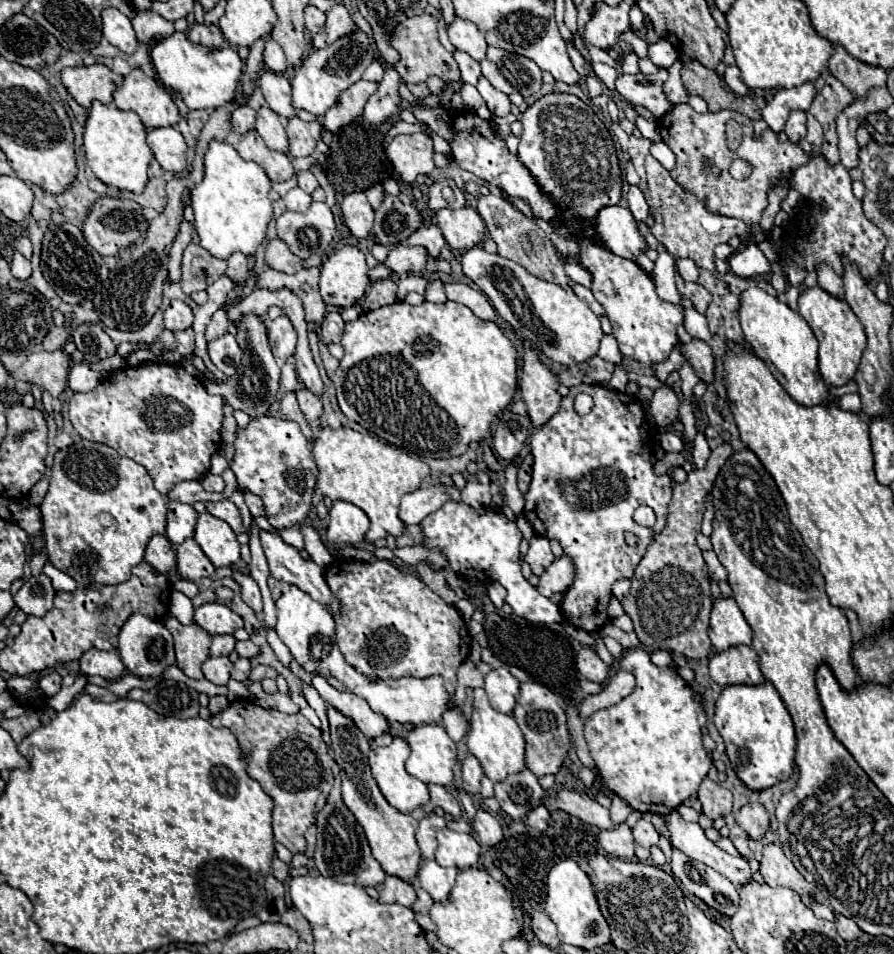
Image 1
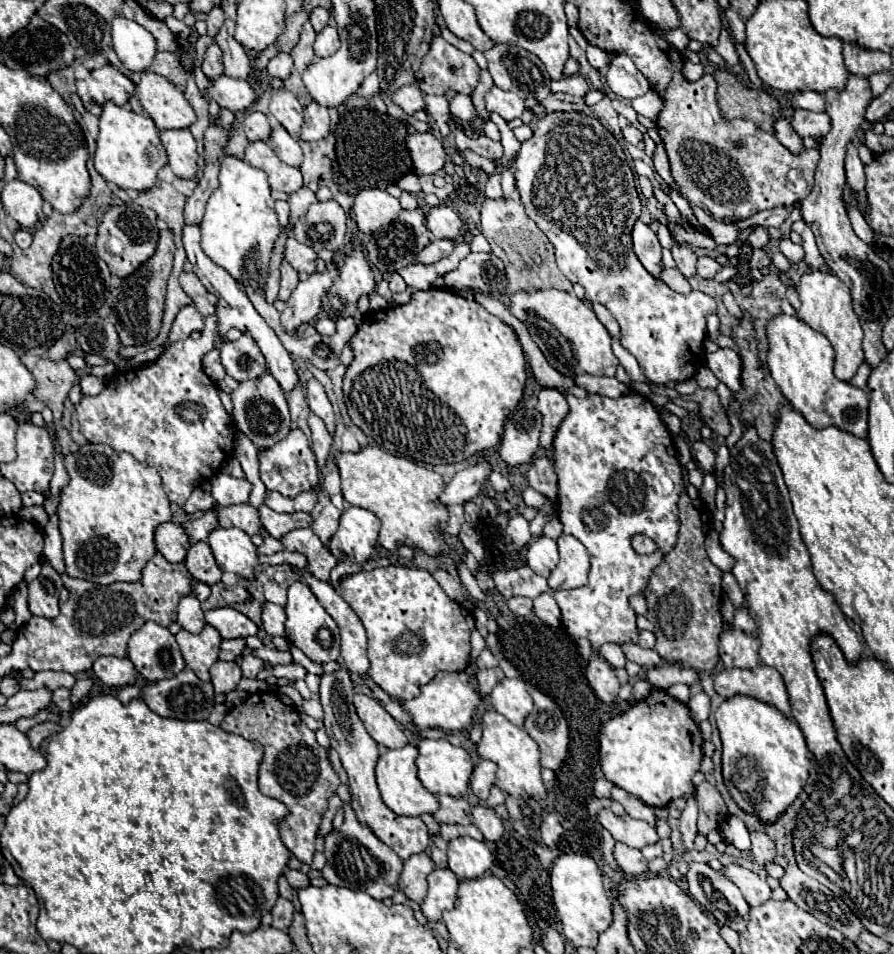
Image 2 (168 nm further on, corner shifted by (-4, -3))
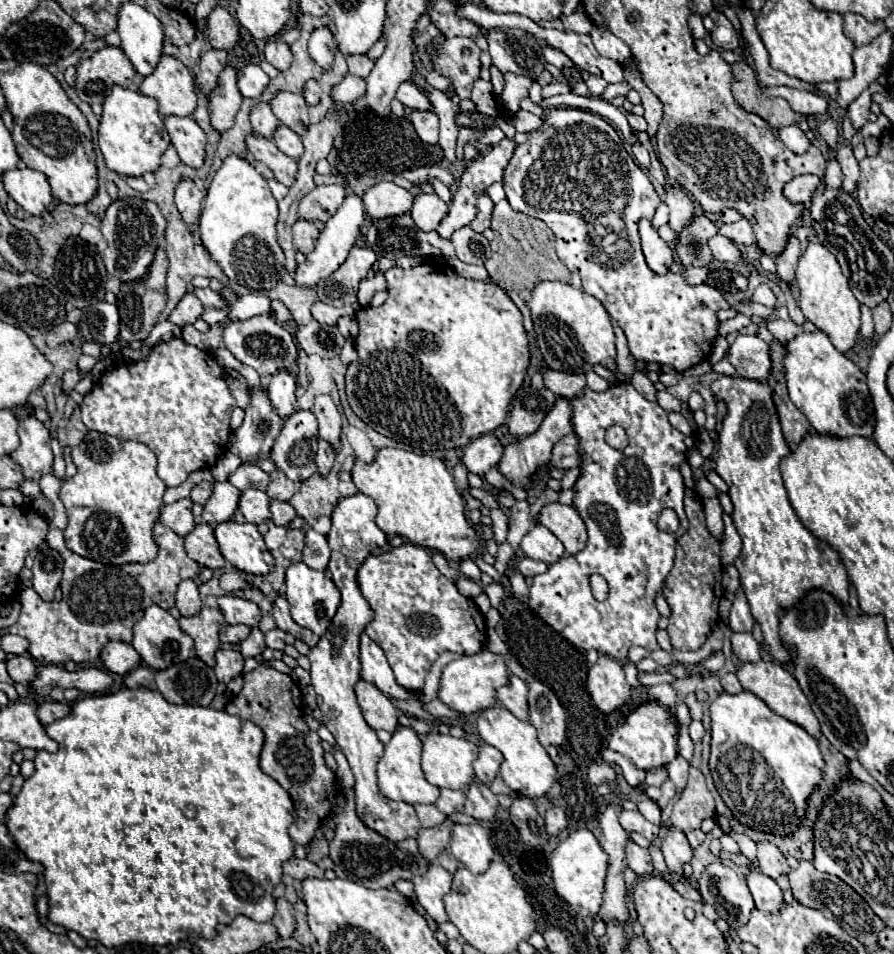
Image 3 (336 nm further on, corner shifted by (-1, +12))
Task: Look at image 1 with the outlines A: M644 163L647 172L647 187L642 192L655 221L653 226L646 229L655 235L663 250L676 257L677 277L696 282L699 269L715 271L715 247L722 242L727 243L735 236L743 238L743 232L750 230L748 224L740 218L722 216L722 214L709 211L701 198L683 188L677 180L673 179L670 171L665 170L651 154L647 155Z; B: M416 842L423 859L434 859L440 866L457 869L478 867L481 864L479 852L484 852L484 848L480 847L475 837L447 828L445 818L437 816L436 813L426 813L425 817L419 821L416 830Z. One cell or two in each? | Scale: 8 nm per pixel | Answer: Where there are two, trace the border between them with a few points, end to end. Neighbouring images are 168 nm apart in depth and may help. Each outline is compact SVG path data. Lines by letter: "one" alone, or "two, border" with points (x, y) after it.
A: two, border (676, 259), (689, 258), (700, 268)
B: two, border (445, 827), (435, 835), (434, 858)

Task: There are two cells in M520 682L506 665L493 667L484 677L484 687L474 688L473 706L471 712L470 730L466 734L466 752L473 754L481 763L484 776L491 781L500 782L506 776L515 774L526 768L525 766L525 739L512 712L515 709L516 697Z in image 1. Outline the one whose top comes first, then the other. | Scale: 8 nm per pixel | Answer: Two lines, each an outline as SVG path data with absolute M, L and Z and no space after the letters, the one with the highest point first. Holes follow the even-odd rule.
M506 665L493 667L484 677L484 690L487 692L491 707L503 714L512 715L516 705L520 682Z
M484 687L474 688L471 712L470 730L466 734L466 752L473 754L481 763L484 776L491 781L500 782L506 776L515 774L526 768L525 766L525 739L515 718L510 714L503 714L491 707L490 700Z

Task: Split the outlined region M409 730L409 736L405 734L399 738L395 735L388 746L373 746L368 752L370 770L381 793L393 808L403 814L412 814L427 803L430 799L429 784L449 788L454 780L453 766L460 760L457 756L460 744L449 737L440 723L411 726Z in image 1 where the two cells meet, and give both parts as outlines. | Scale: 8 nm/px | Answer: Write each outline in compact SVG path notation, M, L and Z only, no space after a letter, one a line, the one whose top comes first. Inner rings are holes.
M440 723L411 726L409 730L411 730L409 736L405 734L405 739L410 749L406 760L407 772L427 785L438 784L449 788L454 780L453 766L456 761L460 760L460 756L457 756L457 748L460 747L460 744L455 743L449 737L445 727Z
M395 735L388 746L373 746L368 752L370 770L381 789L381 793L393 808L403 812L403 814L412 814L415 809L422 808L430 799L428 785L407 772L406 760L409 753L410 749L403 735L401 738Z

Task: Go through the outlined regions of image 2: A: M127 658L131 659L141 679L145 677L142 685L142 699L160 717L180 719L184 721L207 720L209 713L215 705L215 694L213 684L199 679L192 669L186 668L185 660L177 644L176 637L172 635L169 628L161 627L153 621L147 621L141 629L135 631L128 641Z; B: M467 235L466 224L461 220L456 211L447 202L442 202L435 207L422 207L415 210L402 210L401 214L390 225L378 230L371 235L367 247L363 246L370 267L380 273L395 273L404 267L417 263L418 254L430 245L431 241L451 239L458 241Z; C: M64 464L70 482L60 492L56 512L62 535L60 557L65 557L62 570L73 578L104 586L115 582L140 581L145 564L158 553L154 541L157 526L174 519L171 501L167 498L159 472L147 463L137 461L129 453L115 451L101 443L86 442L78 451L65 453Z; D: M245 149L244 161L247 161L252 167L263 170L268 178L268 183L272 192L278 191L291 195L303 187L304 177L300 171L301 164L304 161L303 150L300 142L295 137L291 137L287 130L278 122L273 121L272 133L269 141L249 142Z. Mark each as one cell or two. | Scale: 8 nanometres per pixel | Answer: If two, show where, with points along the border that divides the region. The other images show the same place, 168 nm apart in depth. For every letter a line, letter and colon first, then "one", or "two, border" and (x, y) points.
A: two, border (185, 668), (170, 678), (145, 683)
B: two, border (425, 209), (423, 221), (431, 240)
C: one
D: two, border (268, 142), (268, 146), (285, 163), (299, 168)

